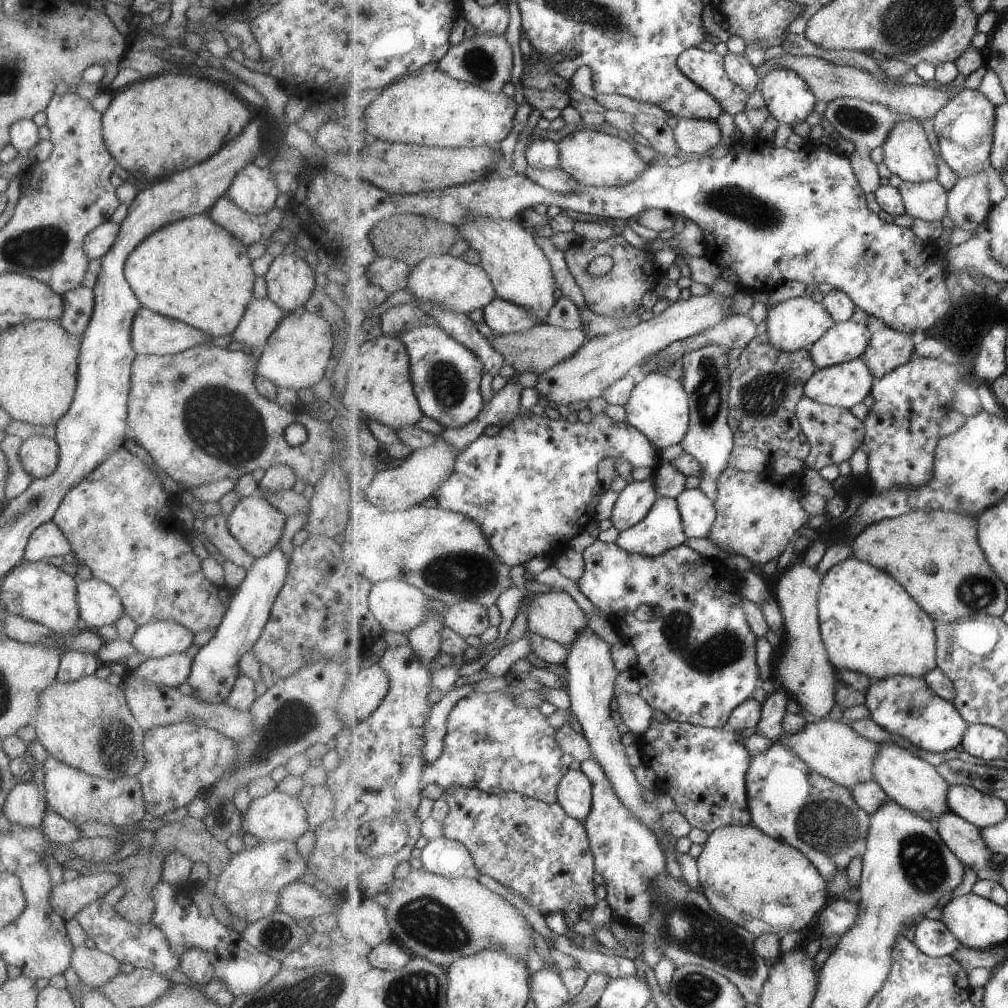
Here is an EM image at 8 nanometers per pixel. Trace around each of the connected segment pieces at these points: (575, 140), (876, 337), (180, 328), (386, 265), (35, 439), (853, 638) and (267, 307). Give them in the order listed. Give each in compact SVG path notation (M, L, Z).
M589 128L568 134L561 142L561 166L565 172L588 187L620 187L641 176L652 163L647 163L635 148L625 141L625 135L612 132L602 133Z
M884 326L873 333L872 342L863 355L877 378L883 378L897 367L907 364L914 356L919 335L902 333Z
M141 306L130 322L130 343L136 355L172 355L209 340L196 328Z
M377 256L363 272L390 295L406 288L412 267L403 260Z
M29 435L19 447L18 457L22 469L33 479L53 474L58 461L58 446L52 439Z
M855 556L836 563L823 577L818 598L820 627L831 662L837 668L865 673L872 680L895 675L924 677L938 667L937 622L921 608L920 603L887 571Z
M254 298L247 303L245 312L232 332L233 340L253 348L263 346L285 313L267 298Z

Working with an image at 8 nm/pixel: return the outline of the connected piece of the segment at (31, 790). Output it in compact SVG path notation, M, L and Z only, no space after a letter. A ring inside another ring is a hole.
M32 781L17 783L2 804L2 813L11 825L38 828L48 807L44 785Z

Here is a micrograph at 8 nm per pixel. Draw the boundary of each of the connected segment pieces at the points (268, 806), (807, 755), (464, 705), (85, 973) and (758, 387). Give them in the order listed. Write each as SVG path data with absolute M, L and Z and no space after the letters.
M271 791L266 795L251 799L246 812L240 818L243 832L255 836L259 841L291 841L299 838L307 830L306 811L297 797L290 797L281 791Z
M827 716L823 720L809 723L797 734L786 733L779 741L792 746L795 753L800 754L805 762L808 762L822 775L847 788L855 789L857 785L873 781L875 778L873 767L876 756L881 750L880 743L861 736L857 730L853 730L848 723L842 720L836 722Z
M473 691L450 712L443 754L431 764L437 772L435 784L444 791L451 785L461 785L477 787L488 793L515 791L549 804L557 803L557 789L570 767L565 766L561 760L565 752L557 744L555 732L557 730L547 722L547 715L539 707L519 705L516 696L507 694L507 691Z
M83 945L70 953L70 967L74 970L84 989L96 989L120 972L120 962L97 947L88 949Z
M767 332L753 338L733 370L729 422L736 446L762 450L771 461L783 456L804 461L812 452L812 443L803 430L796 408L804 397L807 381L817 371L818 366L808 349L795 353L779 350L771 344Z

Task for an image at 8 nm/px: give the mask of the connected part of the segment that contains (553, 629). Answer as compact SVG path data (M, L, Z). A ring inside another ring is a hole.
M537 593L528 606L529 631L541 633L571 650L585 629L589 616L569 593Z

